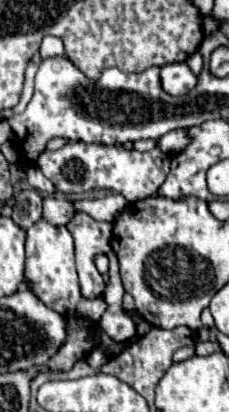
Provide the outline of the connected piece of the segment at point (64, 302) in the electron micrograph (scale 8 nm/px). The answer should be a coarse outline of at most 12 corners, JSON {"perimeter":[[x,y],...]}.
{"perimeter":[[38,221],[26,237],[30,289],[60,315],[100,321],[104,297],[84,299],[74,237]]}

